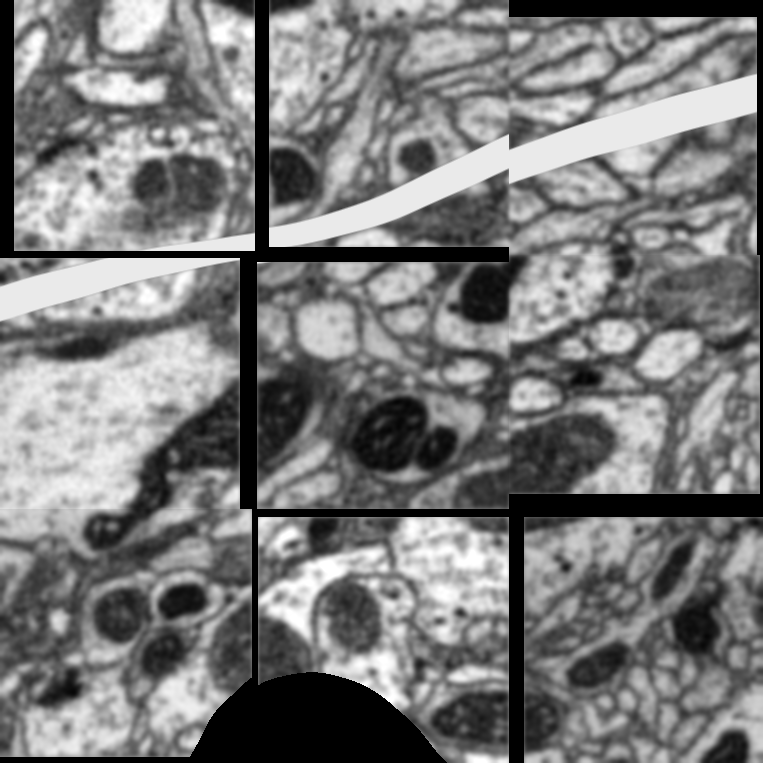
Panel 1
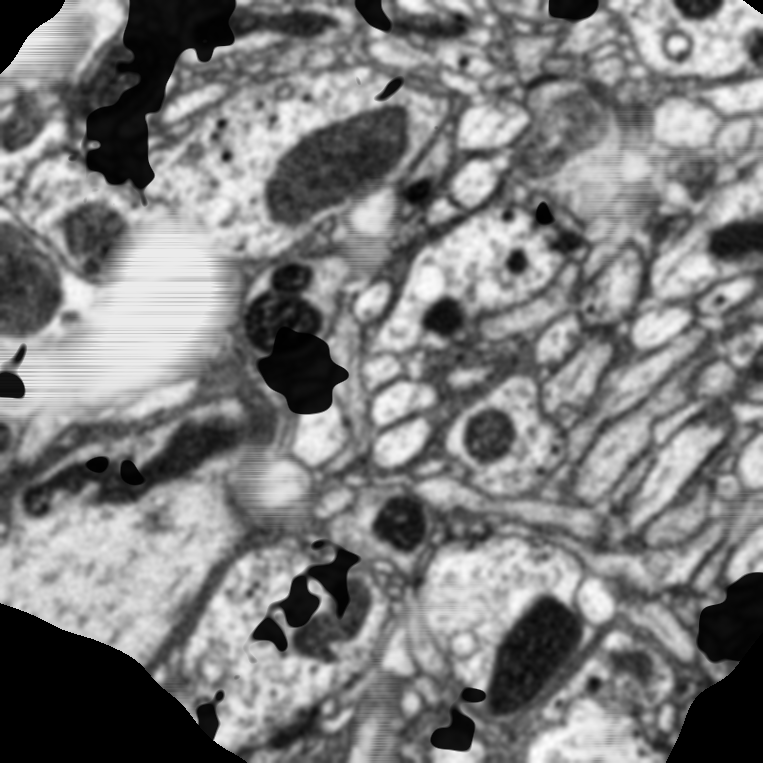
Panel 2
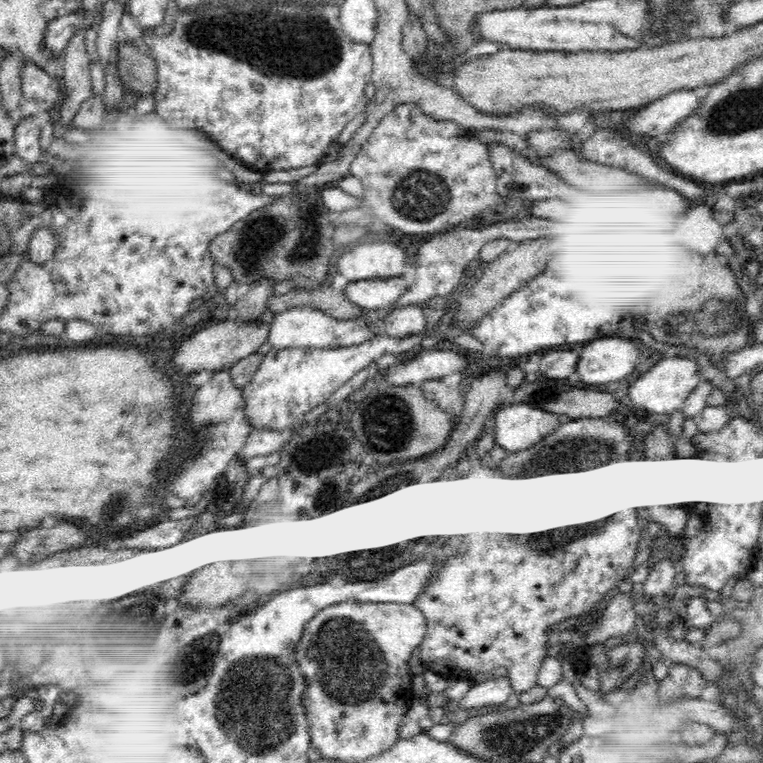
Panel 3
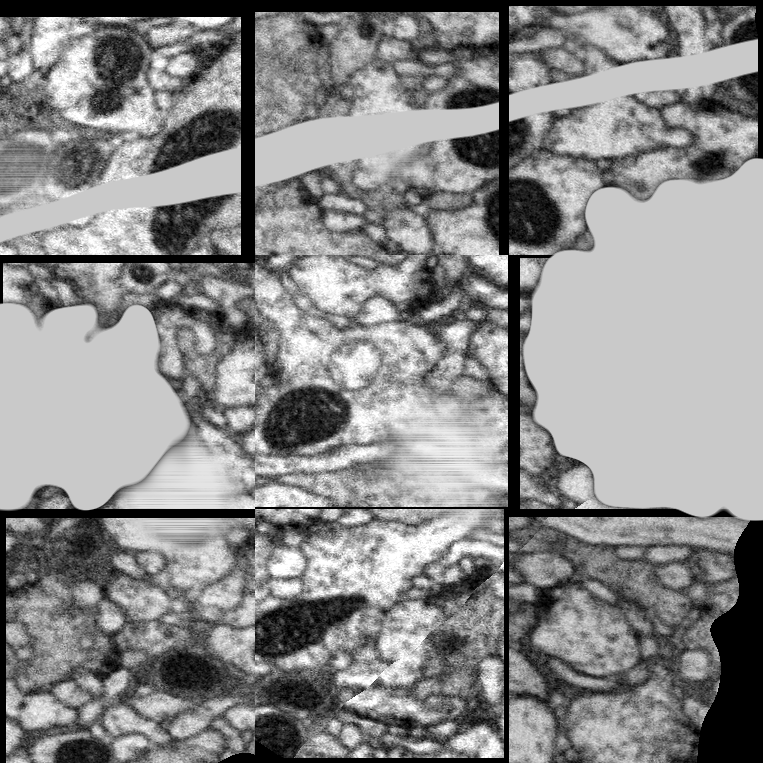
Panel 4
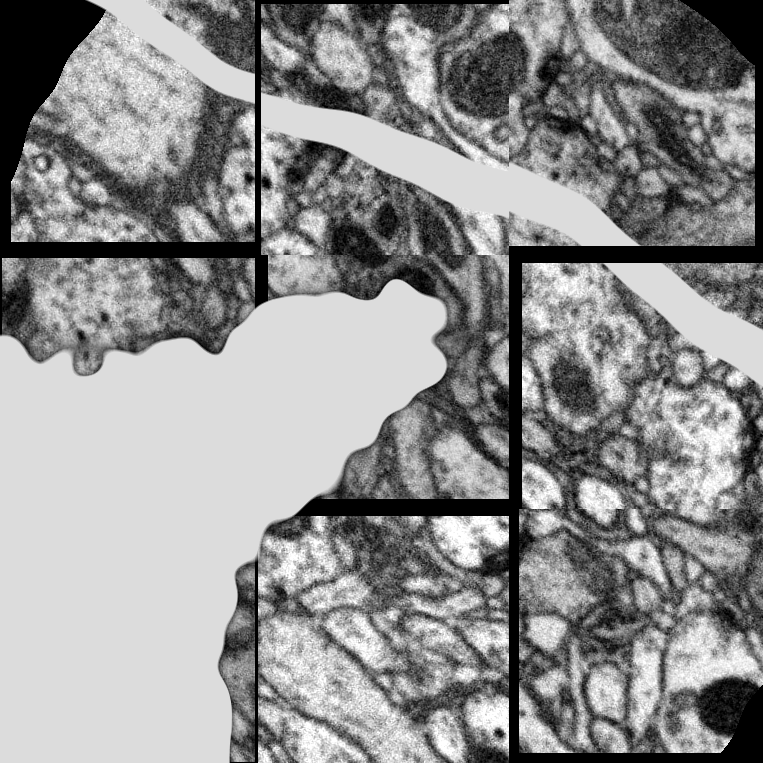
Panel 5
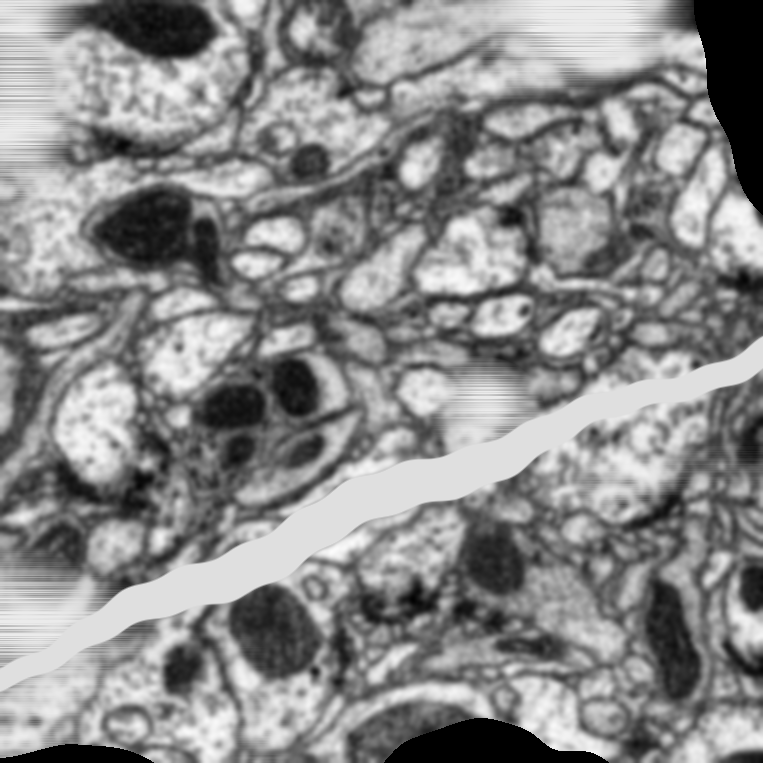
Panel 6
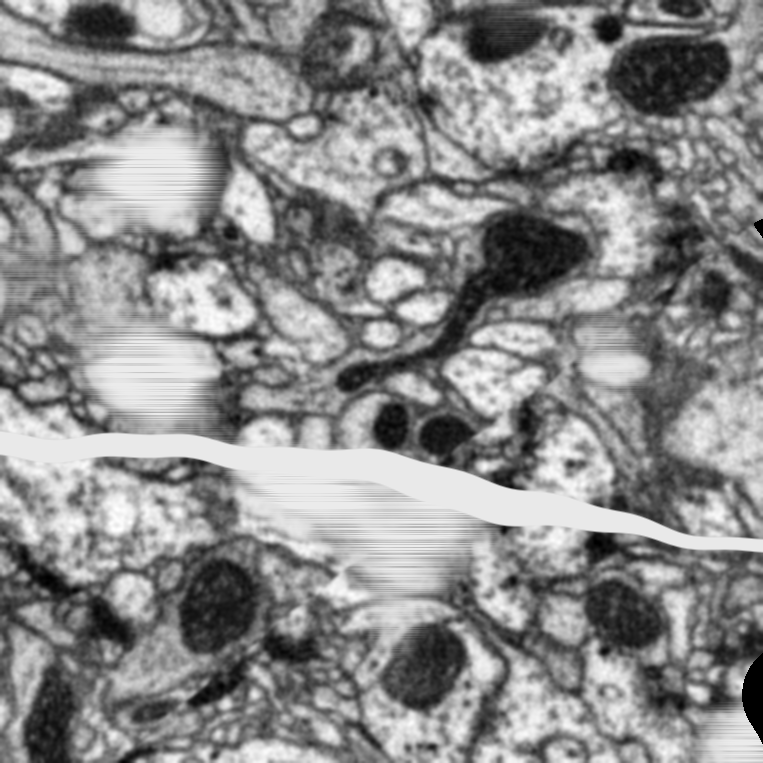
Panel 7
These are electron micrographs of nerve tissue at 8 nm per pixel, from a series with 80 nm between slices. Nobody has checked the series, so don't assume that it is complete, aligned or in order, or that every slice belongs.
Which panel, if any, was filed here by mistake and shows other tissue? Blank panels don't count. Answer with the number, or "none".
4

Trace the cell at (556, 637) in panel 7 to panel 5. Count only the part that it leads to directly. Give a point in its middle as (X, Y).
(336, 48)

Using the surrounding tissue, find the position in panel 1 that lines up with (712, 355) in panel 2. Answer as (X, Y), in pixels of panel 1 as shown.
(592, 44)

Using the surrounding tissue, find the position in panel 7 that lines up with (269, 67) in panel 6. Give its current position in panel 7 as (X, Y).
(396, 83)

